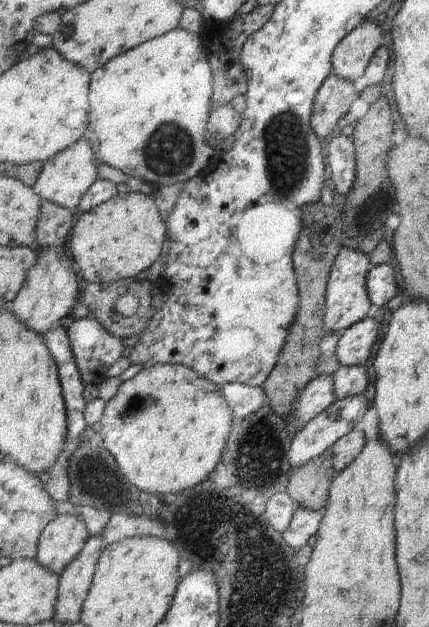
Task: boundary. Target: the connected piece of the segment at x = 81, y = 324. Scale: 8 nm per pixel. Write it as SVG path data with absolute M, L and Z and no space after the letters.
M94 316L72 322L67 328L83 384L99 386L108 380L108 370L124 356L121 338L108 332Z

